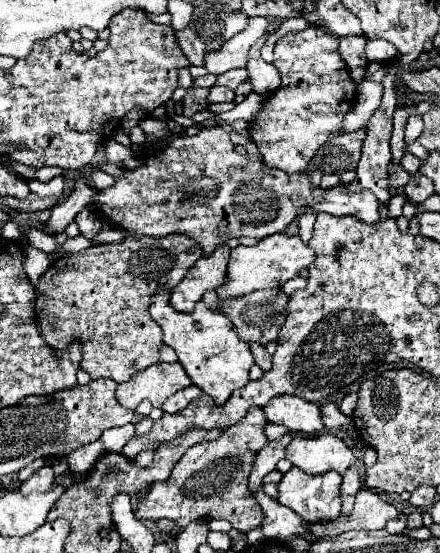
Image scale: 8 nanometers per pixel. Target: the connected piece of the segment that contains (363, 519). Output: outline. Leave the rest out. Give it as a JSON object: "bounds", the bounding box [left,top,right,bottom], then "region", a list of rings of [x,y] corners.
{"bounds":[306,489,398,537],"region":[[[362,489],[356,495],[356,503],[350,515],[340,515],[334,521],[318,521],[306,523],[308,531],[314,537],[338,537],[344,531],[360,531],[360,529],[384,529],[390,519],[398,517],[398,509],[390,503],[382,501],[374,491]]]}

